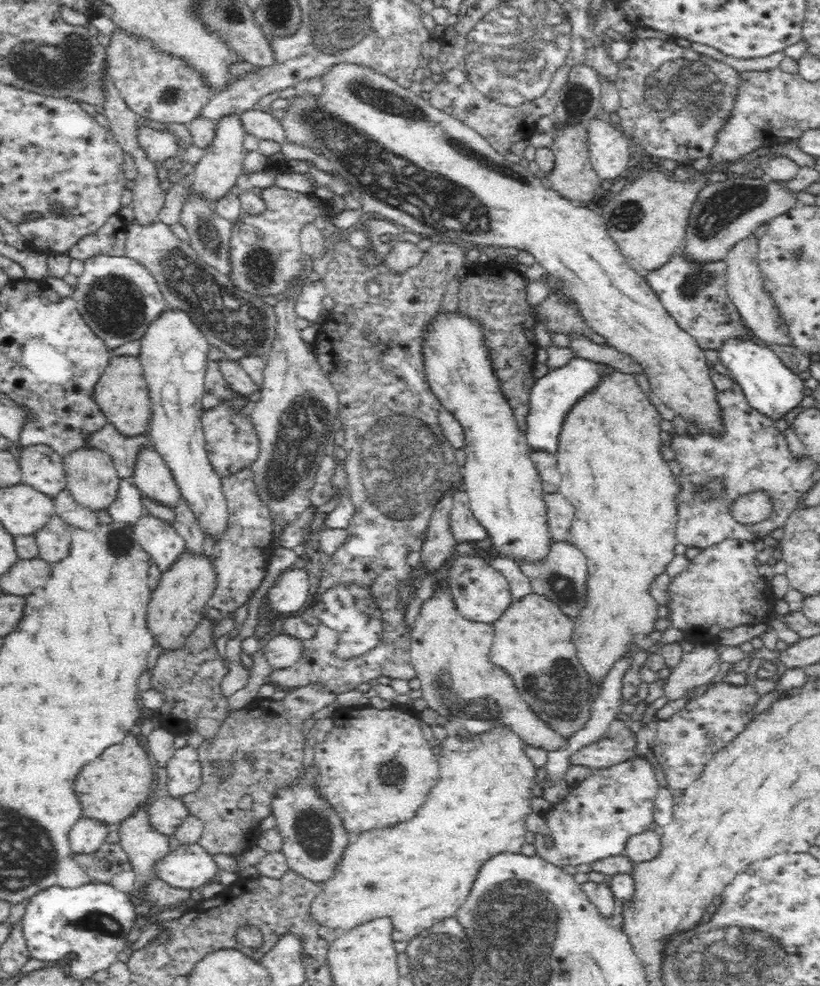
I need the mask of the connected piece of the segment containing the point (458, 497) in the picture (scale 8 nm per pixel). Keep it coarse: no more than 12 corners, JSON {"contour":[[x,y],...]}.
{"contour":[[464,490],[454,496],[450,533],[459,542],[487,537]]}

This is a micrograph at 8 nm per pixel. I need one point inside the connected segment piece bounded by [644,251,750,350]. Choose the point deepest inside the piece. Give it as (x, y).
(695, 295)

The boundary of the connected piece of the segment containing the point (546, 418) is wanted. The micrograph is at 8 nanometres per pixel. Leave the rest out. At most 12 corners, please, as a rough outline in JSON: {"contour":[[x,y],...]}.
{"contour":[[575,355],[535,379],[527,446],[555,454],[566,413],[612,368]]}

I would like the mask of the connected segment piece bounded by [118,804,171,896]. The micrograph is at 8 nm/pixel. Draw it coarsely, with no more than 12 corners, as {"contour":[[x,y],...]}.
{"contour":[[147,804],[118,827],[136,873],[132,896],[157,876],[155,860],[171,850],[149,827]]}

